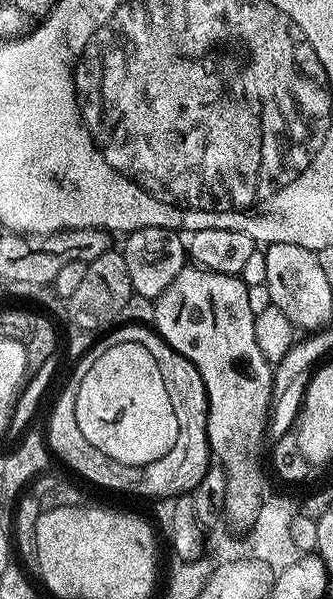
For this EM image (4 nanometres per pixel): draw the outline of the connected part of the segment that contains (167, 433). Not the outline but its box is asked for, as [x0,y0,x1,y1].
[76,345,178,467]

